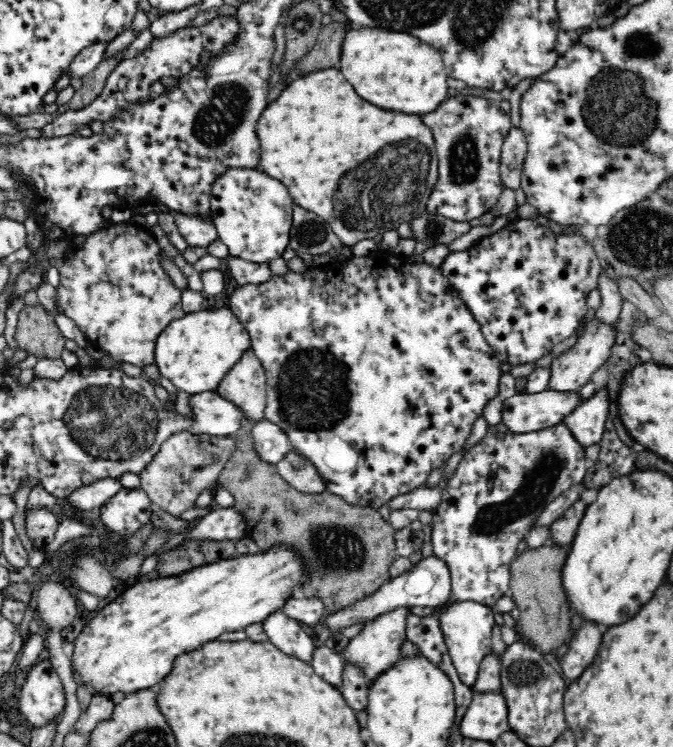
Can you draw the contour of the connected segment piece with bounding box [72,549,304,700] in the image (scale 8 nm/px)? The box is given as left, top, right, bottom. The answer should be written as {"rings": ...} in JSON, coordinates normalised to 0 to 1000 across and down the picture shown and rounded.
{"rings":[[[404,735],[397,740],[312,754],[269,770],[205,776],[187,790],[180,790],[152,817],[140,818],[137,827],[122,839],[108,861],[107,898],[116,902],[117,918],[171,937],[223,922],[247,905],[247,900],[253,900],[253,889],[264,876],[294,867],[294,862],[324,854],[339,843],[361,843],[377,833],[389,833],[413,818],[431,795],[428,790],[441,793],[449,768],[446,751],[431,738]]]}

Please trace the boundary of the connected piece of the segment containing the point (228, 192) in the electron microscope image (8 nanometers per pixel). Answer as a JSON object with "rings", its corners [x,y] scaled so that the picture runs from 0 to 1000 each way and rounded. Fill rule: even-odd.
{"rings":[[[379,225],[345,226],[336,230],[336,234],[318,246],[312,270],[316,303],[324,320],[339,332],[340,344],[398,356],[401,352],[419,349],[419,340],[425,337],[425,332],[431,331],[438,276],[437,266],[431,264],[422,246]]]}

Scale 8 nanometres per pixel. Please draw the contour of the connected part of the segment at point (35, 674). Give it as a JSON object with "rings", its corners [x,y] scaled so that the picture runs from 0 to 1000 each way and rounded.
{"rings":[[[65,877],[51,889],[34,917],[33,929],[22,940],[25,940],[24,946],[28,953],[42,965],[48,977],[62,977],[62,975],[86,971],[86,965],[91,964],[92,956],[98,950],[98,926],[92,910],[77,893],[77,886],[70,877]]]}

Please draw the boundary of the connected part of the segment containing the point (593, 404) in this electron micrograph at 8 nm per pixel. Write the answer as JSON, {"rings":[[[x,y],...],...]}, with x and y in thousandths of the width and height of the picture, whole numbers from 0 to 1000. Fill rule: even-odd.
{"rings":[[[895,523],[883,526],[875,534],[863,539],[835,560],[838,572],[868,600],[889,596],[895,589],[900,562],[903,560],[903,529]]]}

